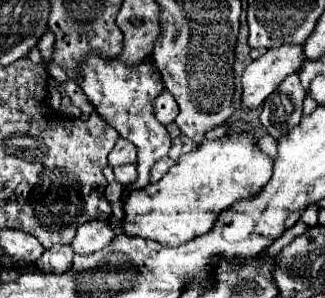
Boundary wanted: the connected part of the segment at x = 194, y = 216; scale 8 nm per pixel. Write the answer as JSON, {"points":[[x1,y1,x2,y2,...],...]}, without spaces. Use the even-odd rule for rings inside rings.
{"points":[[240,133,202,141,196,151,184,153,160,181,128,193,122,231,128,237,152,239,160,245,184,245,192,237,208,233,216,217,232,203,254,197,270,177,272,159,256,147,254,135]]}

